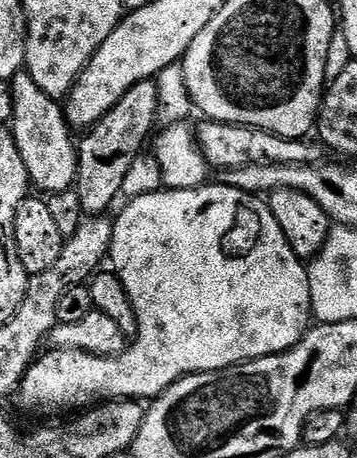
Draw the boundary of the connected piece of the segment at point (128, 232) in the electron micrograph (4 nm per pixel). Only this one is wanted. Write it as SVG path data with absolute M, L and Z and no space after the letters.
M218 181L208 182L202 187L190 187L180 191L164 189L154 191L130 200L128 207L114 220L115 228L111 238L109 259L112 259L113 270L125 285L129 297L133 301L135 316L139 319L139 333L134 336L135 343L128 346L119 355L90 355L87 351L65 351L51 349L40 354L32 363L31 368L23 375L17 388L19 403L31 415L63 415L66 411L78 412L80 409L90 409L104 401L154 401L165 389L169 389L178 379L186 375L196 375L202 371L220 371L226 367L236 367L248 359L260 359L266 355L276 355L289 350L303 339L303 335L312 326L313 312L311 310L311 282L307 276L304 260L293 253L289 241L285 241L285 233L281 233L281 225L267 208L266 202L260 196L250 195L241 189L233 189Z

